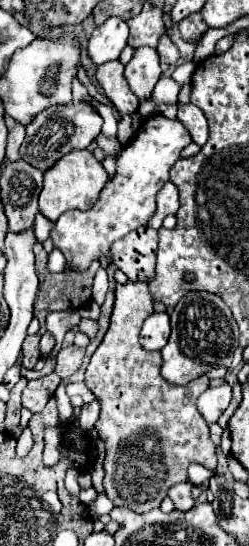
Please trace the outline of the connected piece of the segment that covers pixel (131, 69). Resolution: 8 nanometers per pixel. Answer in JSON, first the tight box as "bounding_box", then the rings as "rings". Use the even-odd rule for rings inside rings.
{"bounding_box":[123,48,161,100],"rings":[[[137,48],[131,62],[125,66],[123,72],[131,92],[139,98],[145,100],[151,96],[153,86],[157,84],[159,76],[161,76],[161,68],[159,68],[159,54],[155,48]]]}

